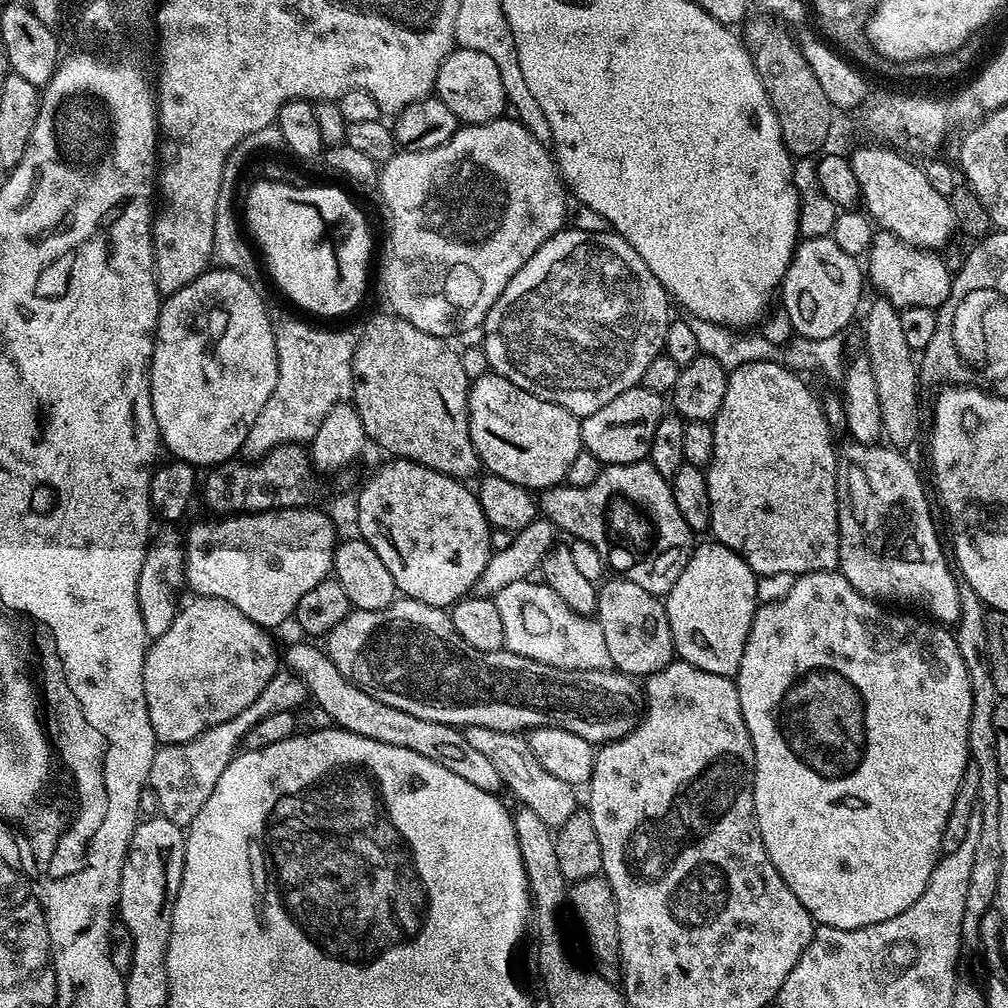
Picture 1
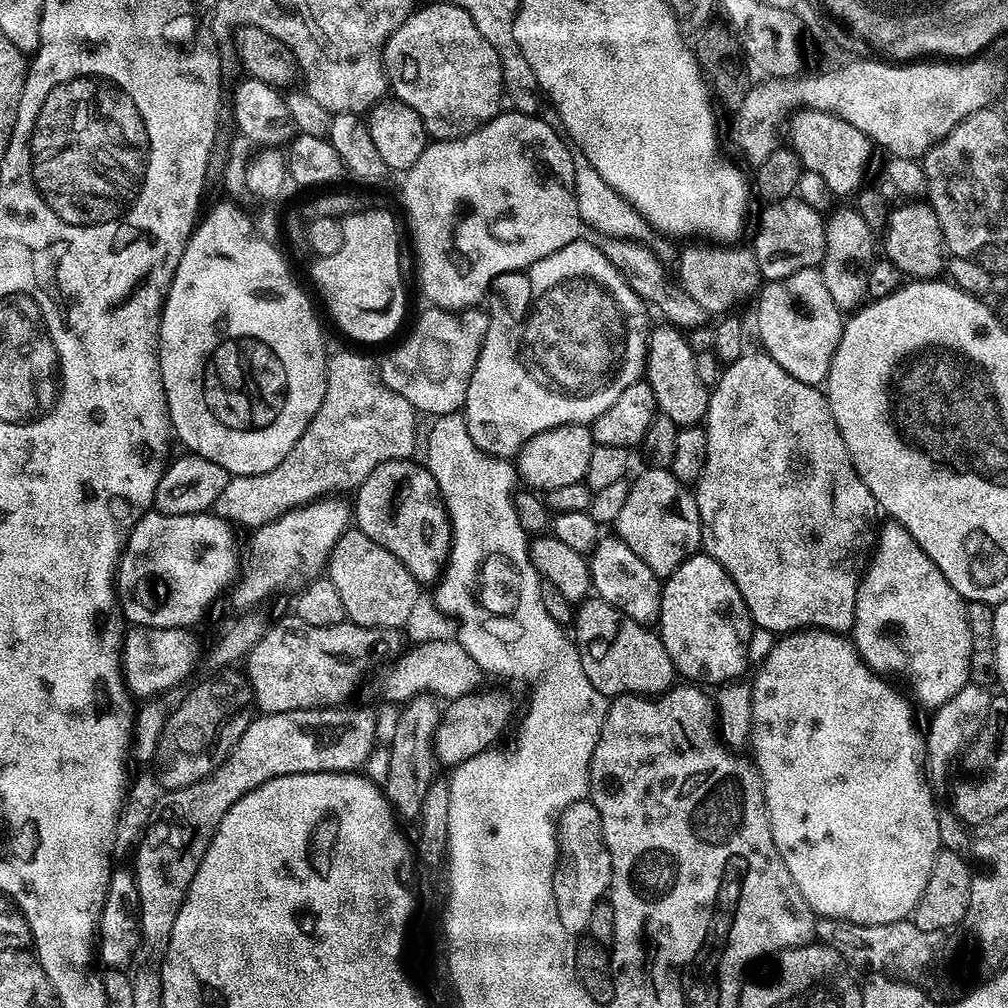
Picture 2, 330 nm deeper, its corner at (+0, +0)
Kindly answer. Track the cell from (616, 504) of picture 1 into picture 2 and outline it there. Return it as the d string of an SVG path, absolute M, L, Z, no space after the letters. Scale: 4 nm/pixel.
M645 467L645 472L631 481L626 502L619 512L614 525L615 535L619 536L654 574L661 578L672 575L682 562L701 551L700 515L693 489L678 482L667 468Z

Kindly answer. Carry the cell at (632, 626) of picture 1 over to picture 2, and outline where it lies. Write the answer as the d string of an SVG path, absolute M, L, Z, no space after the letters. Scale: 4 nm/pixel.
M615 534L601 535L599 542L590 553L588 566L589 574L592 575L592 587L599 599L610 602L610 606L614 606L621 616L634 618L634 622L639 624L652 626L659 621L661 577L656 576L654 570L650 570L650 566L646 566L646 562L642 562L642 558L638 558L638 554L634 554L634 550L630 550L630 546L626 546L626 542L622 542L619 536Z

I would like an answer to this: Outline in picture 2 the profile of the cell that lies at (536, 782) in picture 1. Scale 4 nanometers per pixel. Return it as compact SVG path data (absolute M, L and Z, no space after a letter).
M585 798L571 804L558 818L558 843L563 859L568 859L572 872L558 870L554 874L554 902L558 906L558 918L562 926L573 938L588 932L594 910L609 895L612 887L612 863L610 862L610 850L606 850L606 842L602 838L602 818L598 818L598 810L592 804L591 799Z

